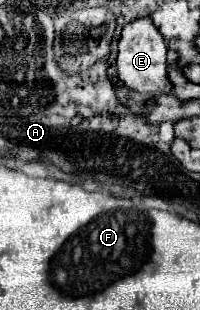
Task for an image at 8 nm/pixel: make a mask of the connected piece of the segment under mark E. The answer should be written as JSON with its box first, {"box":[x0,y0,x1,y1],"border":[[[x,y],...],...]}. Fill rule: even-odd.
{"box":[118,17,172,95],"border":[[[142,17],[132,21],[122,29],[120,41],[118,41],[118,77],[120,81],[130,89],[146,95],[162,95],[172,91],[172,83],[168,79],[168,63],[166,63],[166,41],[162,33],[154,27],[150,17]]]}

